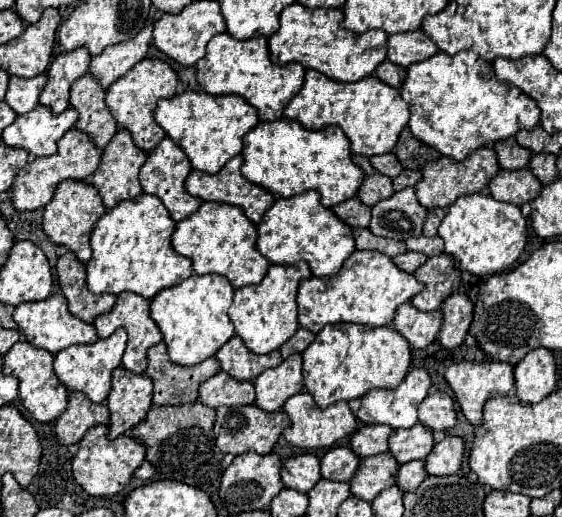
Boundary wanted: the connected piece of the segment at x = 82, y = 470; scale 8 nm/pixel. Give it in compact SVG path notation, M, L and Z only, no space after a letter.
M98 425L86 433L80 441L80 451L72 459L72 471L82 489L94 497L110 497L120 493L136 473L136 469L146 459L144 445L128 435L118 439L108 439L108 425Z

